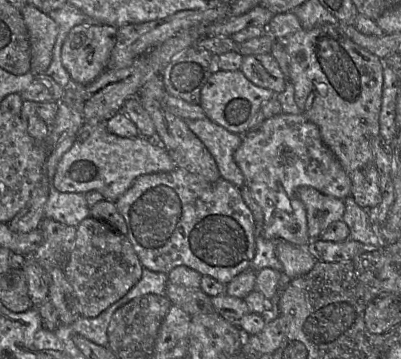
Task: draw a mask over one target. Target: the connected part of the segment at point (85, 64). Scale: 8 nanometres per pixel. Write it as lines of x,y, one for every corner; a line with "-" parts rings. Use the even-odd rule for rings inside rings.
104,24
77,25
69,31
61,61
74,82
88,85
106,70
116,33
117,28

